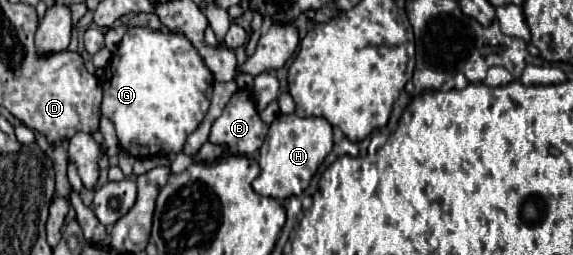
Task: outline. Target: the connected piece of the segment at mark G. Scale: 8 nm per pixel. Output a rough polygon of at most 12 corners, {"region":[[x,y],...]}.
{"region":[[126,31],[102,115],[130,155],[184,149],[212,73],[184,35]]}

